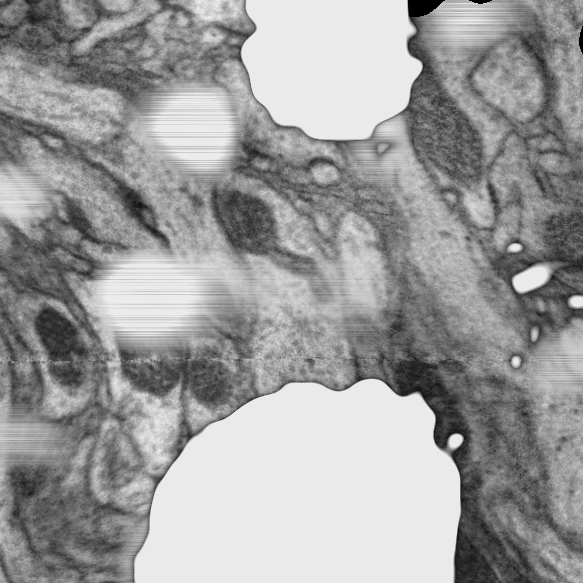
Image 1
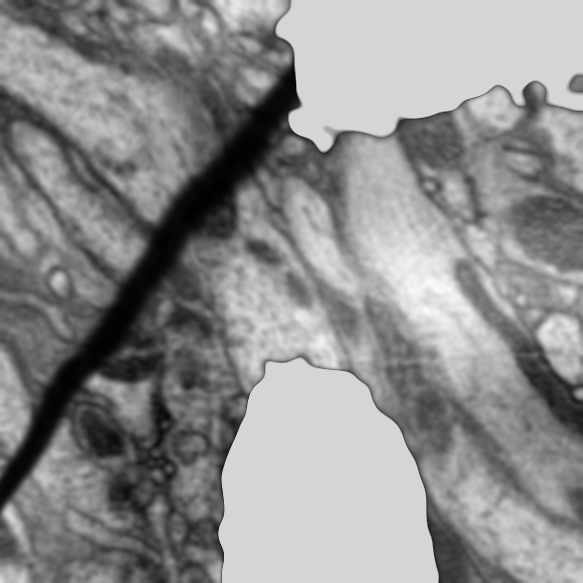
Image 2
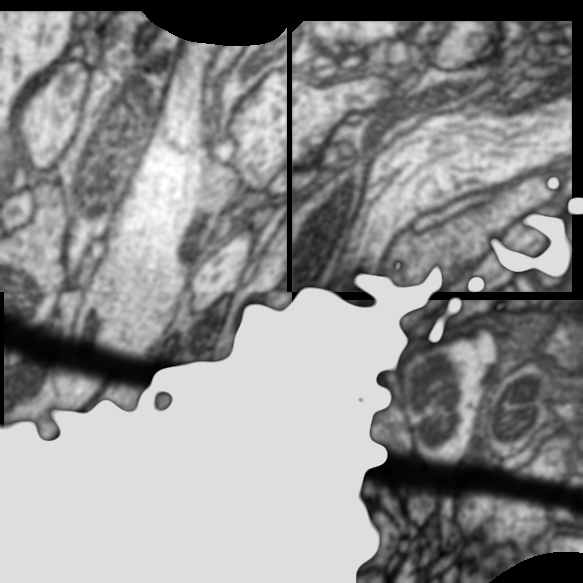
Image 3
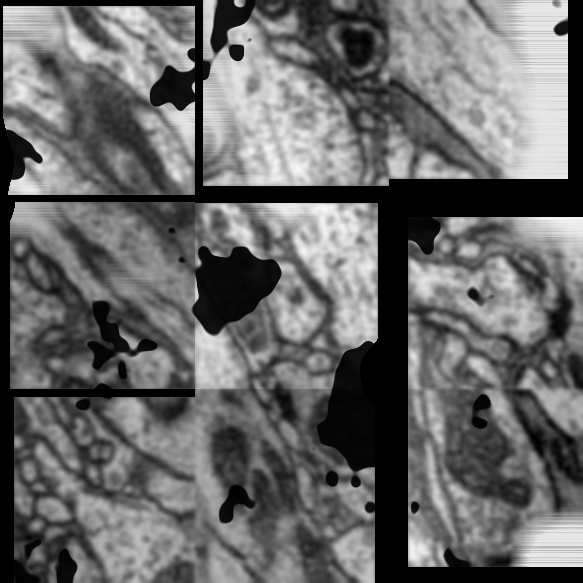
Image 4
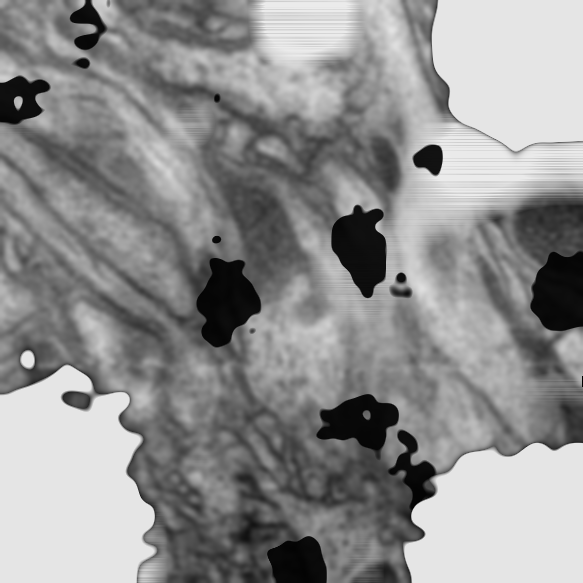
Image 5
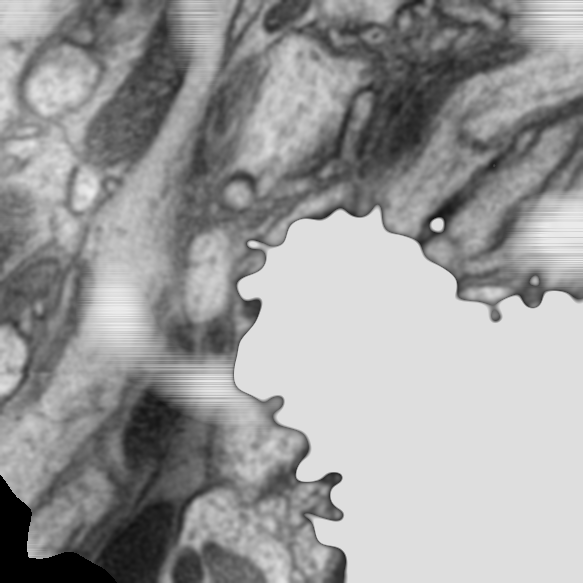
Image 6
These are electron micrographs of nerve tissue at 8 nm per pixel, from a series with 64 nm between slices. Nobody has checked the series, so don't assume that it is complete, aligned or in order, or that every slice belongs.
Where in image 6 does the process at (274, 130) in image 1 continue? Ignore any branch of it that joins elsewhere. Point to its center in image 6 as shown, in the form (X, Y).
(303, 102)

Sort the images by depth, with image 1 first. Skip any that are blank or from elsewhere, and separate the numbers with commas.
1, 6, 2, 3, 5, 4

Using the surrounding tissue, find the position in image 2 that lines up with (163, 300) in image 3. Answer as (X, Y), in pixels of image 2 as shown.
(373, 261)

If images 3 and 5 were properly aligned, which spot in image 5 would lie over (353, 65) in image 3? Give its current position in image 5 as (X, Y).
(190, 32)

